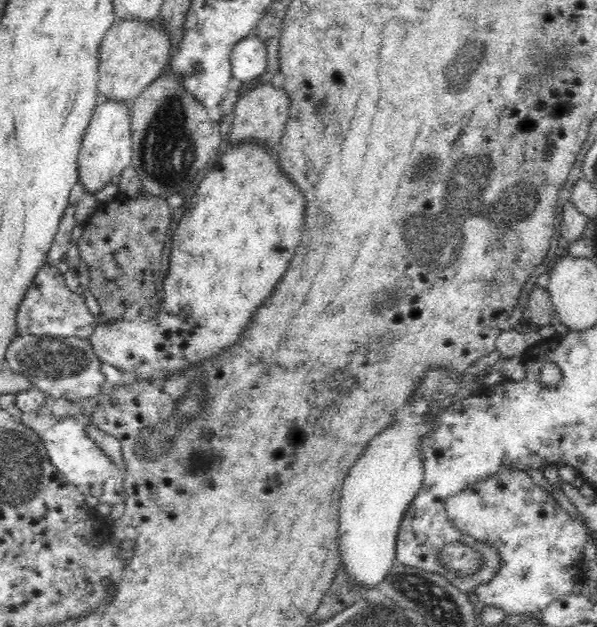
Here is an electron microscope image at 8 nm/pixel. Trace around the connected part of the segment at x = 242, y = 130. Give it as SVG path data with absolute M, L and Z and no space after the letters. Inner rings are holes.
M264 83L247 90L239 96L235 103L235 117L230 132L232 141L258 141L262 145L268 145L270 150L276 147L282 138L286 128L290 112L290 95L284 87L278 87L272 83Z

